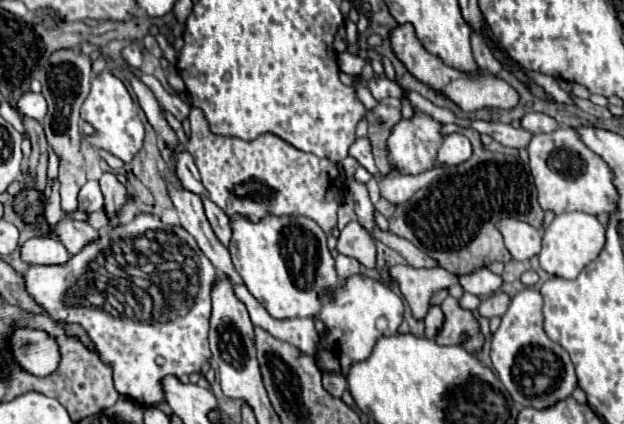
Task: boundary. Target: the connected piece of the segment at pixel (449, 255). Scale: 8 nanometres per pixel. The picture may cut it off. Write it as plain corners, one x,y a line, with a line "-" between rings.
467,131
467,137
473,141
473,157
453,171
439,175
437,181
421,187
407,203
399,205
389,219
389,231
393,235
409,239
457,277
487,267
493,261
511,261
501,231
497,231
501,219
521,219
531,227
541,229
545,215
537,203
537,187
531,179
529,165
519,157
483,149
477,133

